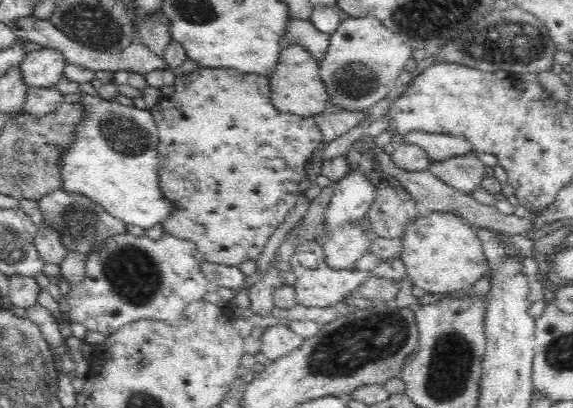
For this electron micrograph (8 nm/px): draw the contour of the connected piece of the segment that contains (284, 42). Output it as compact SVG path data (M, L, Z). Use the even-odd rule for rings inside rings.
M292 20L281 37L280 47L285 49L295 44L301 45L319 63L326 57L330 39L329 34L321 33L310 20Z

